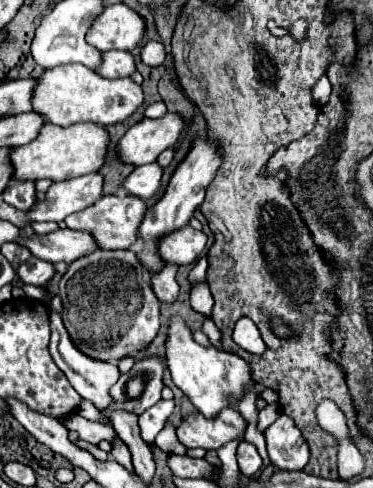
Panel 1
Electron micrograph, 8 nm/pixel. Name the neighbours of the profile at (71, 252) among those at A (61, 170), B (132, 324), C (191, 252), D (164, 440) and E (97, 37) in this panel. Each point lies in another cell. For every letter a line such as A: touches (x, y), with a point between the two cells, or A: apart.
A: apart
B: touches (82, 256)
C: apart
D: apart
E: apart

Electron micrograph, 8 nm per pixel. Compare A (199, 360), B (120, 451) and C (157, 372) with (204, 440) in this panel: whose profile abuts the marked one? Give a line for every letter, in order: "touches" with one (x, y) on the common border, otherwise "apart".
A: touches (217, 415)
B: apart
C: apart

